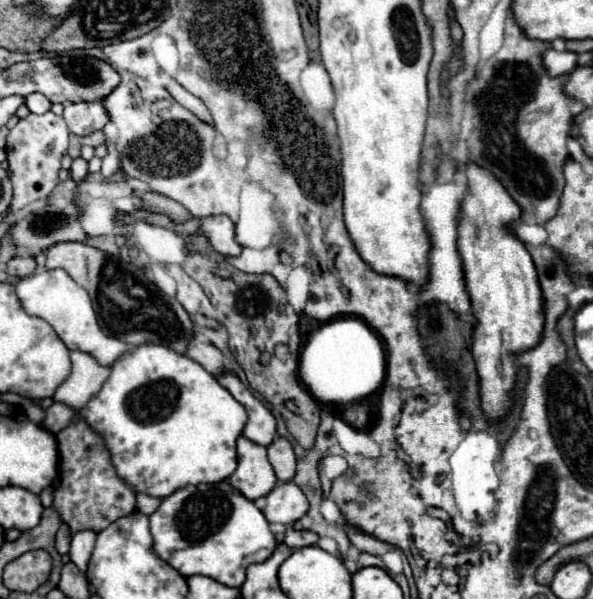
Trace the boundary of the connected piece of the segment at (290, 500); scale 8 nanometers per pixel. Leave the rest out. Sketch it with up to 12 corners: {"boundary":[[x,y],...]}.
{"boundary":[[295,483],[267,495],[269,523],[295,523],[309,501]]}

